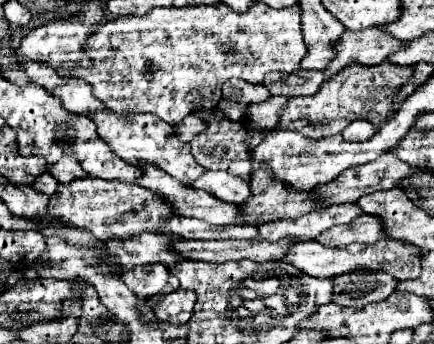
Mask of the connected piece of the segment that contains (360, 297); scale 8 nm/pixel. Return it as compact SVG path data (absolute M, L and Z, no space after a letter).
M347 272L335 278L337 296L335 304L341 306L365 306L371 302L387 300L397 286L397 280L385 276L385 272Z

